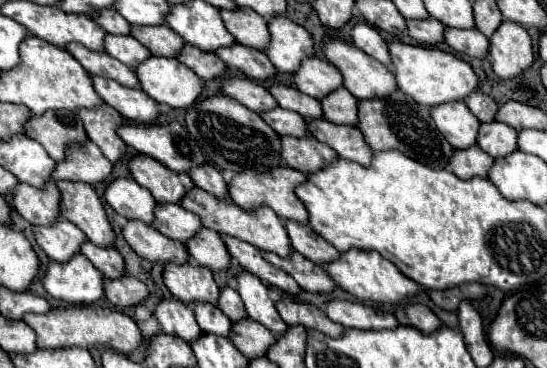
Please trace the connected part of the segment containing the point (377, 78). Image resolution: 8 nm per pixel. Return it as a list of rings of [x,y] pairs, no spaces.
[[[328,40],[324,46],[326,60],[344,76],[344,88],[348,88],[358,100],[366,98],[388,98],[398,90],[394,74],[378,60],[362,54],[352,44],[342,40]]]

